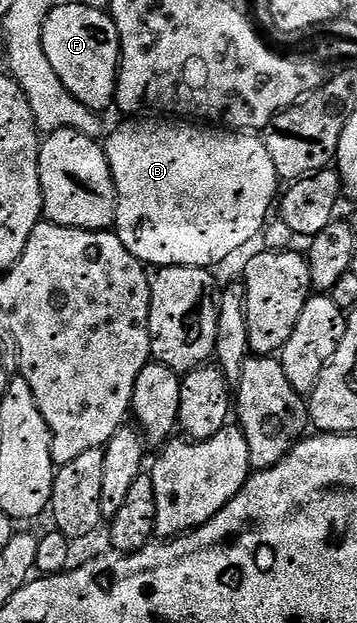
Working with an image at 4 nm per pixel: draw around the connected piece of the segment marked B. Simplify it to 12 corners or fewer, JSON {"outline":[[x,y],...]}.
{"outline":[[135,117],[105,142],[113,231],[151,269],[260,238],[258,134]]}

